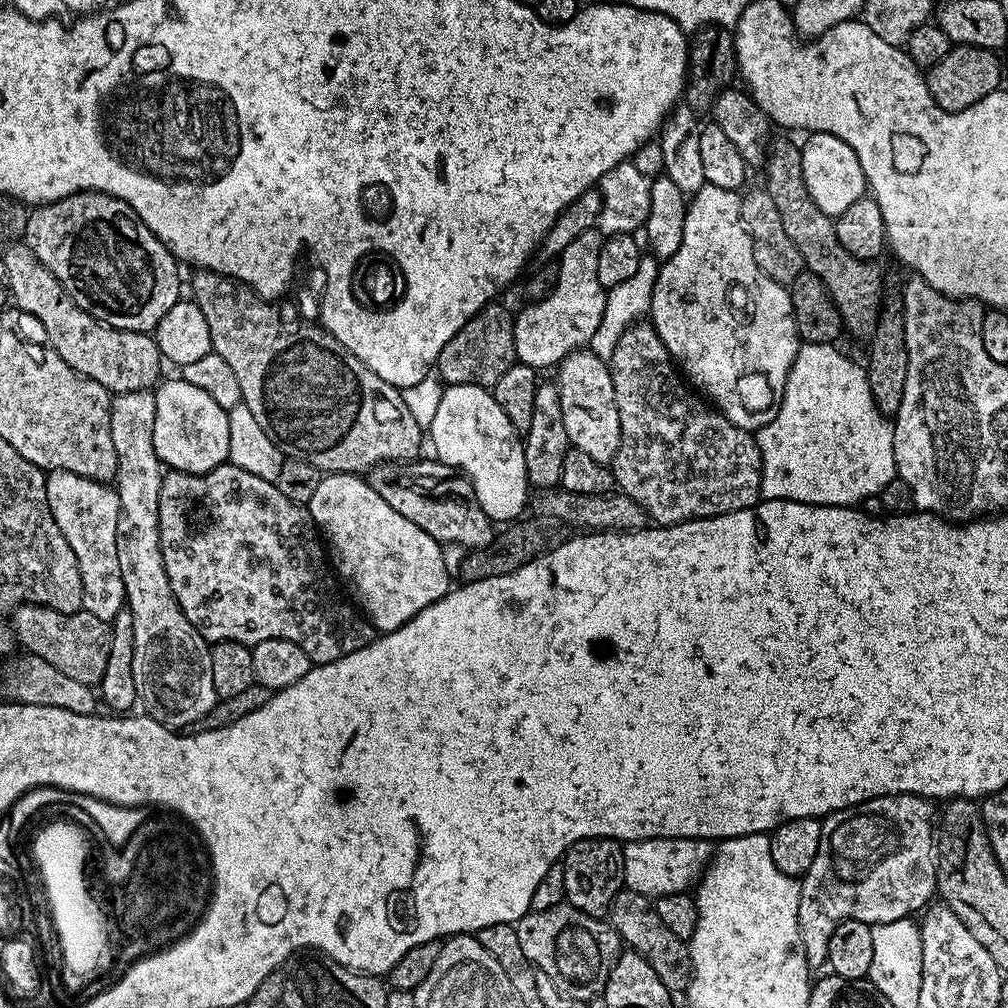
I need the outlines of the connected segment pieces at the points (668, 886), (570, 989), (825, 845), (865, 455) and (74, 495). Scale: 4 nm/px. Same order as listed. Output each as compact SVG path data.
M654 838L653 840L629 840L624 850L624 888L649 898L688 892L704 875L714 851L707 840L678 838Z
M565 902L550 906L550 910L530 910L515 925L526 958L536 972L550 977L558 990L575 1000L587 1001L603 993L610 970L622 951L622 941L611 923Z
M895 792L893 796L875 796L872 800L823 817L822 842L818 842L818 854L810 870L800 880L798 926L800 941L809 965L823 965L827 961L830 934L834 934L842 921L865 920L867 924L873 925L907 920L916 914L912 912L919 913L933 899L932 892L934 896L937 891L938 860L934 855L932 808L933 801L925 797Z
M801 343L798 354L790 366L790 374L786 378L786 390L782 398L782 406L778 414L765 428L755 433L756 444L760 448L762 458L762 474L760 475L760 495L765 500L793 500L803 504L821 504L822 506L856 506L867 496L878 496L890 481L897 479L896 463L894 462L894 434L892 433L893 421L878 410L874 402L874 394L870 394L870 382L867 371L860 368L848 356L843 356L836 349L835 343L831 344L806 344Z
M49 471L46 498L50 514L54 514L54 522L58 522L58 530L62 530L66 542L70 542L70 550L74 550L74 558L78 558L78 570L82 574L83 611L94 614L94 618L115 621L116 615L126 608L116 545L120 499L115 487L82 478L73 472Z

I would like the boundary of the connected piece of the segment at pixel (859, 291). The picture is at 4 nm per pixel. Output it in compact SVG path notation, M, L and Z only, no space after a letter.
M773 135L768 141L768 153L764 156L762 165L762 187L770 194L774 207L778 209L782 226L786 234L790 234L790 242L798 246L798 254L802 254L805 269L824 283L829 298L835 302L840 317L844 319L845 329L856 336L871 337L886 291L884 276L879 268L881 265L854 258L843 249L842 242L838 242L835 219L822 214L814 198L810 198L810 190L806 190L806 178L802 178L800 149L799 143L795 144L784 136Z

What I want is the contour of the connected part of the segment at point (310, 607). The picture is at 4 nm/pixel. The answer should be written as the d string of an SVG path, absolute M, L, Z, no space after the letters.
M230 462L222 463L214 470L202 473L165 471L162 490L158 494L158 526L160 527L160 549L174 598L177 599L186 618L208 642L233 640L239 644L251 646L258 642L266 642L270 638L282 638L302 646L302 650L306 650L306 654L312 659L313 665L318 665L334 662L338 658L366 646L373 640L374 629L372 625L355 607L352 609L340 597L341 585L330 567L330 560L326 555L321 533L318 531L316 523L312 521L307 507L290 502L290 498L286 498L286 494L282 494L276 489L273 481L263 480L254 474L246 474L246 470L242 470Z

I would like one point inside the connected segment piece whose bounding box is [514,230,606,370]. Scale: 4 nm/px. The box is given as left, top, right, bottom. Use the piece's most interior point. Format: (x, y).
(547, 332)

